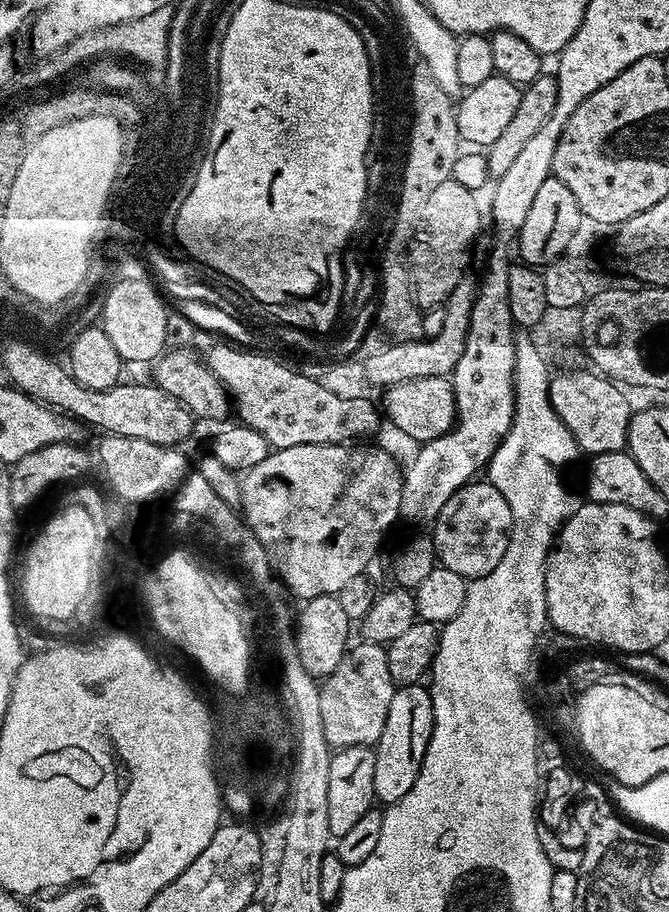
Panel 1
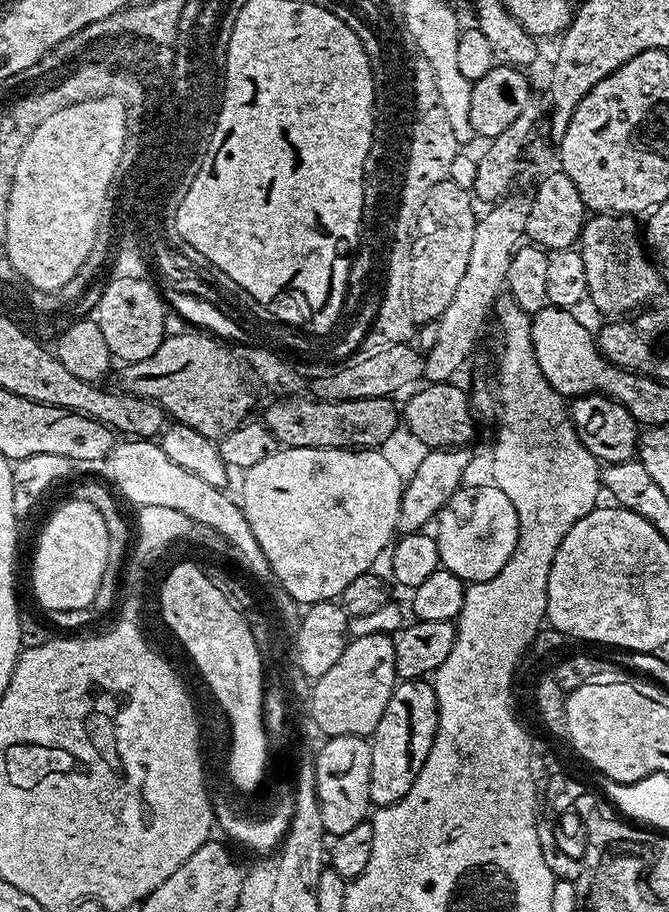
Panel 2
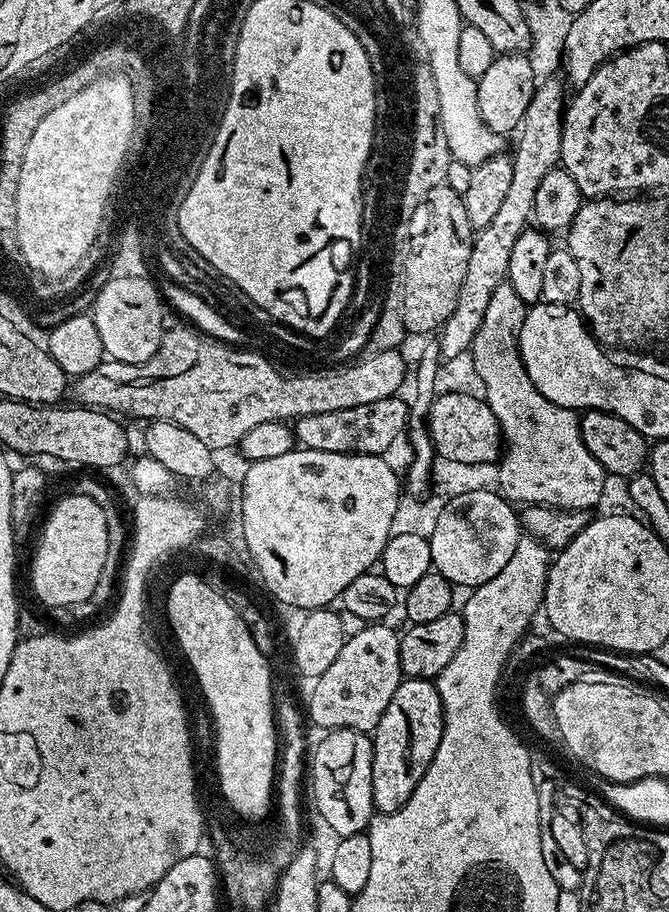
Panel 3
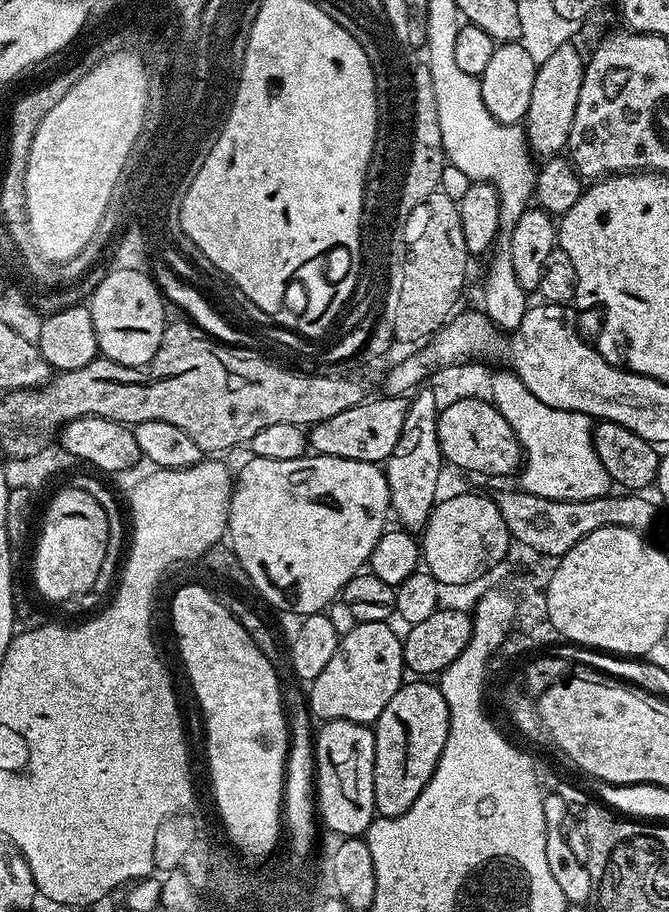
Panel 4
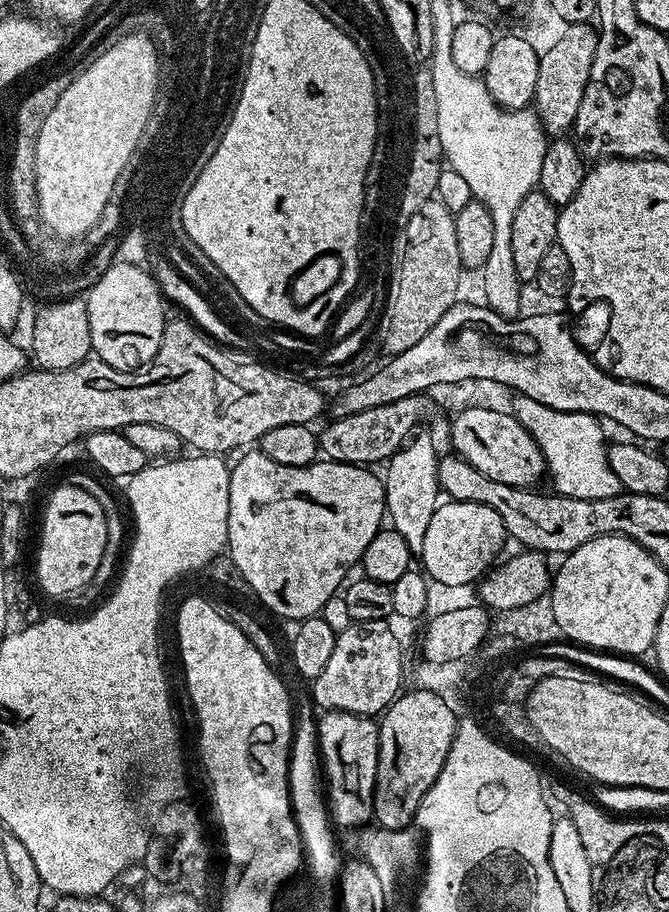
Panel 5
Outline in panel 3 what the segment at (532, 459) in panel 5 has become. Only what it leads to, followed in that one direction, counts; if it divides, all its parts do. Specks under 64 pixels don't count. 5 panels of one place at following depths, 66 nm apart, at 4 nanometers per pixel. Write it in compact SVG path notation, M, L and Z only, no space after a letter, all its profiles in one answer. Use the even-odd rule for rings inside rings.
M455 390L437 395L427 418L429 437L437 457L452 462L497 463L502 456L500 420L479 395Z

